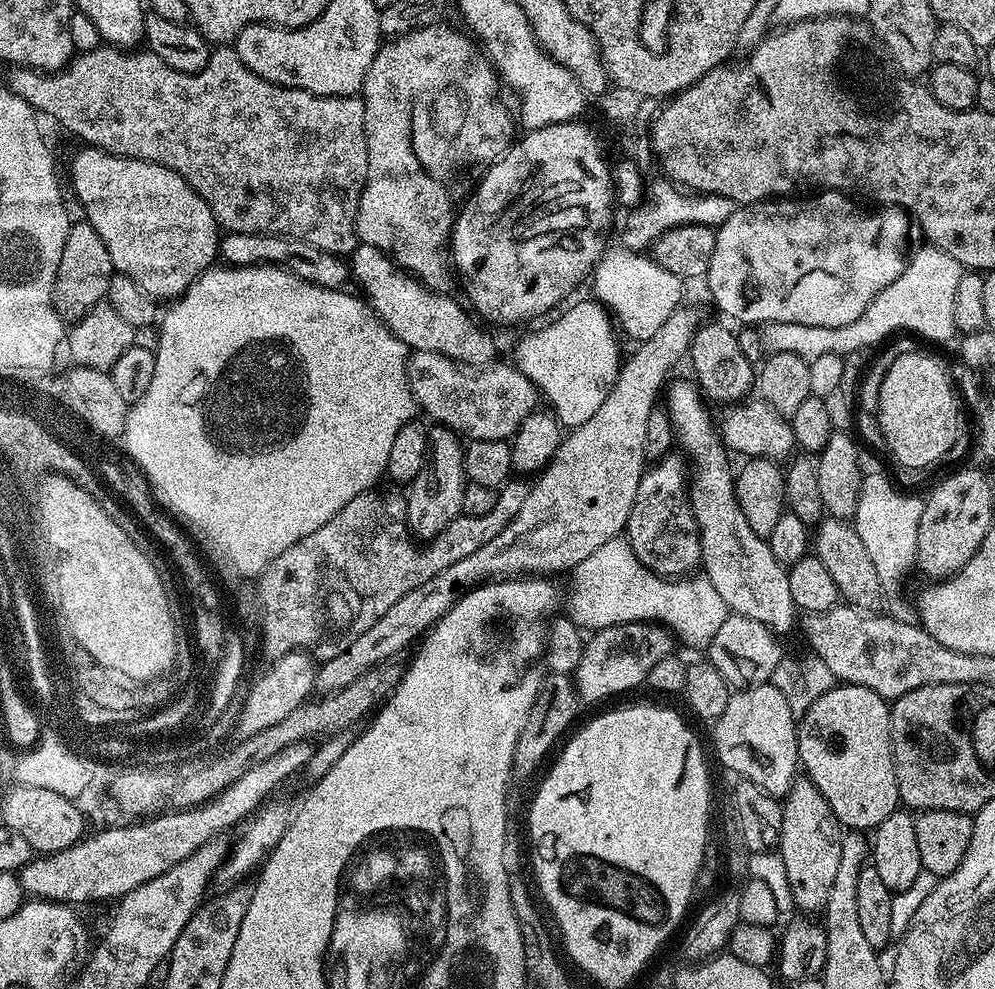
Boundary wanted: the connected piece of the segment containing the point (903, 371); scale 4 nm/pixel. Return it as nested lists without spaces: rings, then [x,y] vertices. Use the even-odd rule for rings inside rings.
[[[919,350],[903,352],[892,363],[882,378],[876,411],[883,443],[888,443],[892,456],[904,468],[928,468],[936,464],[956,444],[956,431],[960,428],[960,408],[956,405],[956,392],[944,368],[932,356],[923,356]]]

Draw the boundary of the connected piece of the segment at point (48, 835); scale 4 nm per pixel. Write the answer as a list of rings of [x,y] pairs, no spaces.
[[[16,784],[4,796],[2,822],[10,830],[18,830],[18,834],[30,842],[33,853],[55,854],[81,841],[85,835],[86,817],[71,796],[54,794],[54,790],[42,790],[42,786]]]

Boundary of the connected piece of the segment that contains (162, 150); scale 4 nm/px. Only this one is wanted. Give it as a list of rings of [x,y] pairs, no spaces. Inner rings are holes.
[[[101,46],[89,52],[79,53],[72,63],[62,72],[33,72],[30,68],[17,67],[10,79],[13,92],[20,95],[33,109],[41,113],[49,112],[58,121],[64,122],[72,132],[84,139],[85,145],[110,152],[113,156],[128,156],[131,160],[149,160],[166,166],[182,178],[210,206],[217,225],[229,233],[246,232],[282,236],[289,240],[301,240],[315,248],[337,254],[351,254],[358,247],[356,234],[356,215],[360,205],[360,195],[368,183],[368,147],[364,133],[364,102],[359,95],[319,96],[297,88],[283,88],[258,78],[236,56],[235,47],[220,46],[209,55],[206,66],[201,72],[179,72],[158,58],[158,54],[147,50],[125,50],[111,46]]]

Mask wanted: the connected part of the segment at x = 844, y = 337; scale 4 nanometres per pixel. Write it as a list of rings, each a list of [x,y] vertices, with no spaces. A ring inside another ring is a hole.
[[[923,247],[911,253],[904,273],[894,282],[890,282],[886,290],[879,292],[874,302],[870,302],[870,306],[866,306],[864,313],[854,322],[837,328],[769,324],[762,332],[763,351],[768,354],[789,352],[810,361],[821,354],[845,357],[852,352],[869,350],[868,348],[872,347],[875,349],[893,334],[903,333],[900,332],[903,328],[908,332],[917,332],[928,340],[948,340],[951,336],[955,337],[957,330],[954,326],[954,294],[958,290],[958,282],[964,277],[965,269],[940,248]]]

